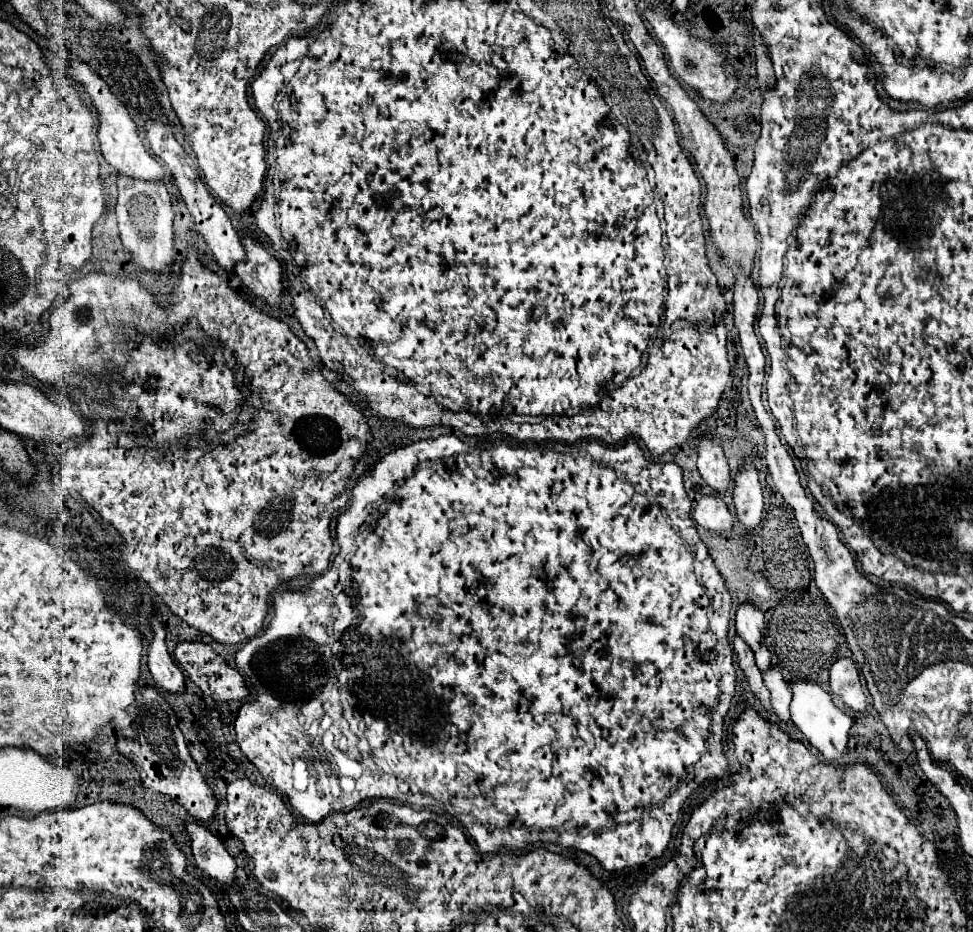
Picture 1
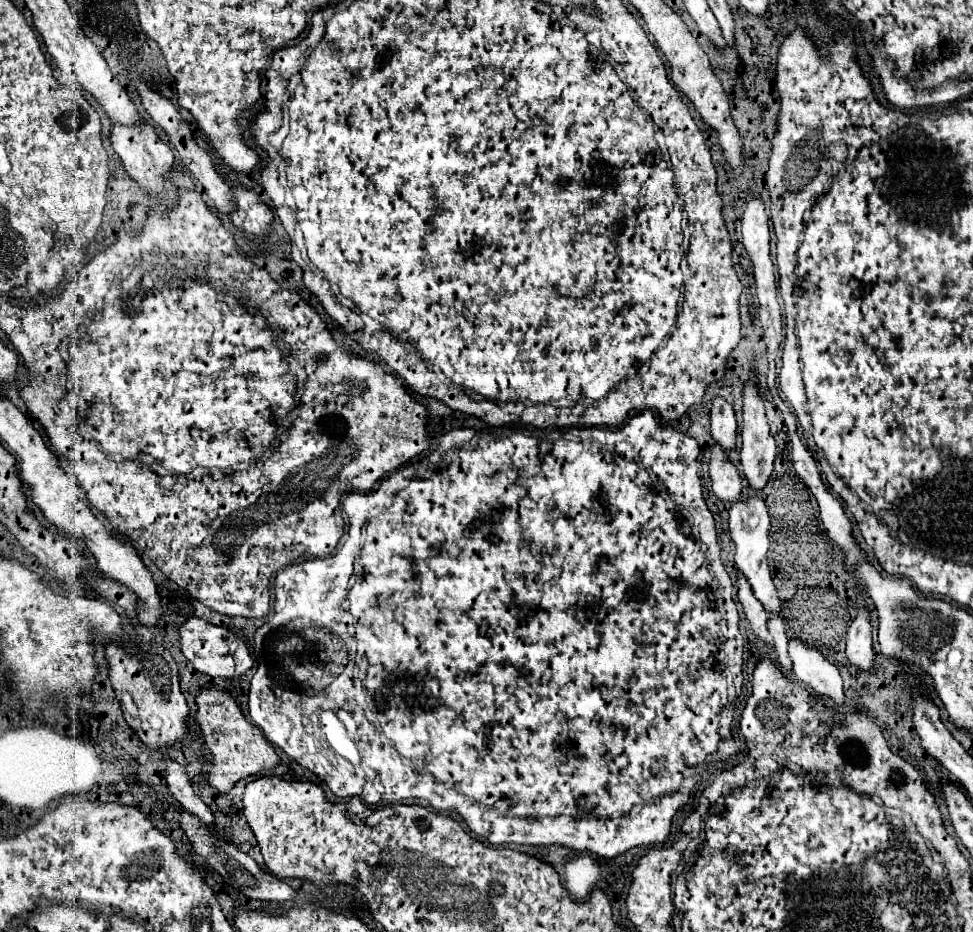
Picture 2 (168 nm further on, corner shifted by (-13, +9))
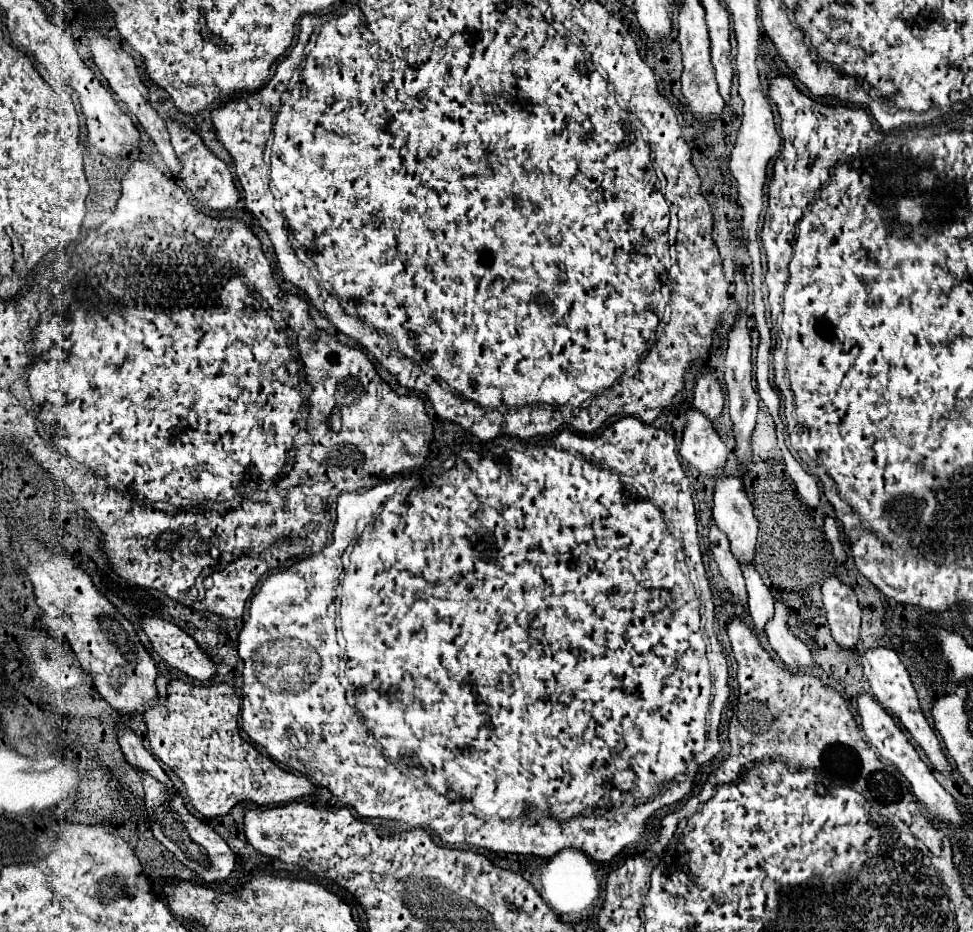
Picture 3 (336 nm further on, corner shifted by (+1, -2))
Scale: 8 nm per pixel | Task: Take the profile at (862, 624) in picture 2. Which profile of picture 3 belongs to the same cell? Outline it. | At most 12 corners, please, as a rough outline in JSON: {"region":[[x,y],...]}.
{"region":[[832,575],[822,597],[834,639],[854,647],[860,605],[852,587]]}

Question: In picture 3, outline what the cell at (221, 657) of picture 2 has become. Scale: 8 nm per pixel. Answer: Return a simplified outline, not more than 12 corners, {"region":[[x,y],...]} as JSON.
{"region":[[140,617],[152,649],[198,681],[214,677],[212,659],[178,625]]}

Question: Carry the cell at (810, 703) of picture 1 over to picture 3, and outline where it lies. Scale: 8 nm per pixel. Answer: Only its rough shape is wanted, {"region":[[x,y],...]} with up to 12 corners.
{"region":[[774,599],[766,635],[792,671],[816,667],[810,647],[790,631],[788,605]]}

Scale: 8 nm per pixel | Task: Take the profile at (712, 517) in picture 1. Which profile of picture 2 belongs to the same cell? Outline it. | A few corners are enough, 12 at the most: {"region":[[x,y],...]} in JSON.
{"region":[[710,446],[710,478],[720,502],[742,498],[742,480],[720,446]]}

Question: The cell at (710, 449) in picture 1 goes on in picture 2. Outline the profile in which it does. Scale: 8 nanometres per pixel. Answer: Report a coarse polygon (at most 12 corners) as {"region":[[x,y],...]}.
{"region":[[724,398],[712,400],[714,442],[730,452],[736,446],[736,418]]}

